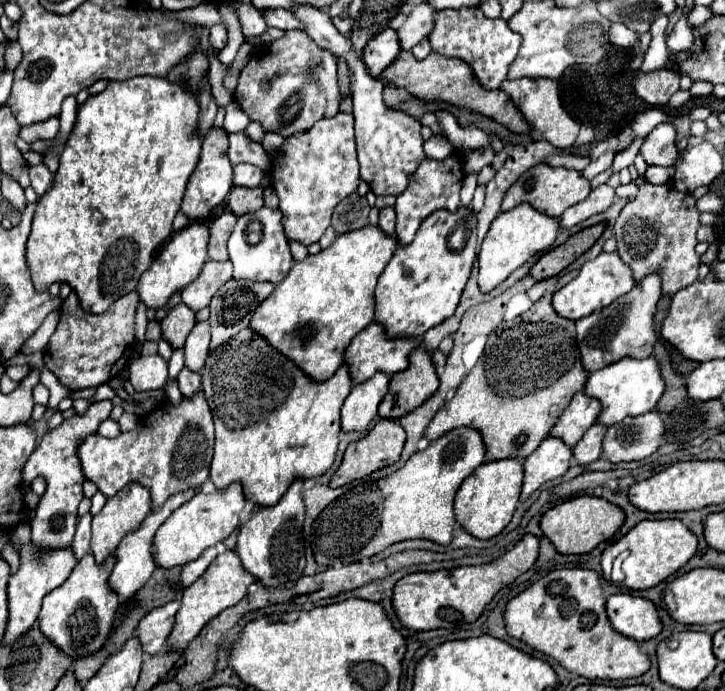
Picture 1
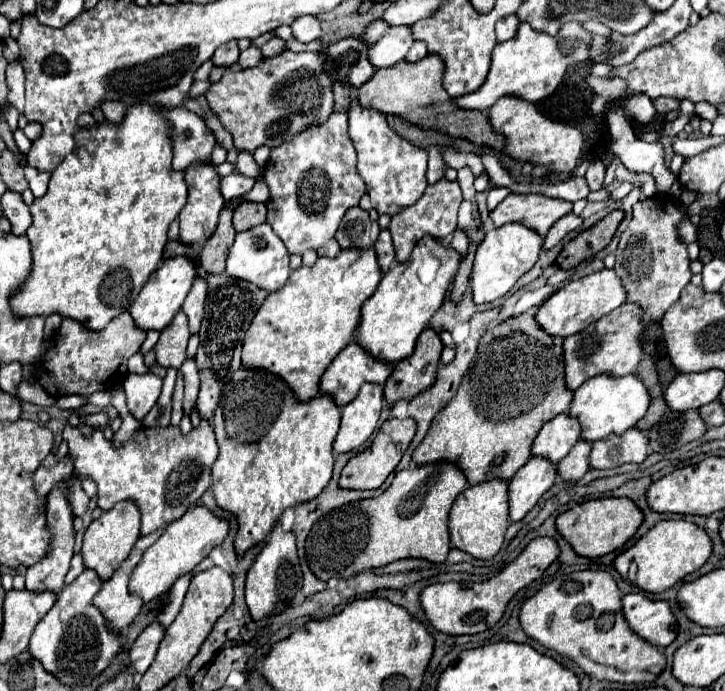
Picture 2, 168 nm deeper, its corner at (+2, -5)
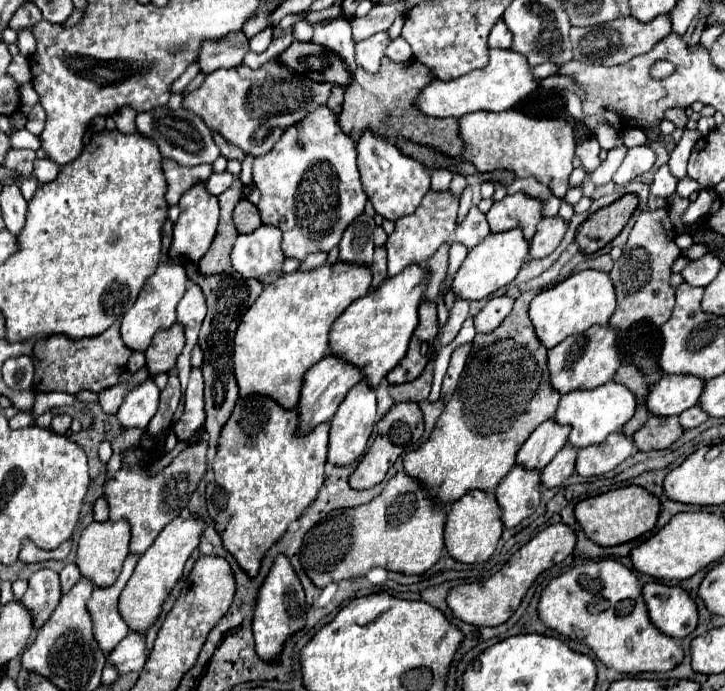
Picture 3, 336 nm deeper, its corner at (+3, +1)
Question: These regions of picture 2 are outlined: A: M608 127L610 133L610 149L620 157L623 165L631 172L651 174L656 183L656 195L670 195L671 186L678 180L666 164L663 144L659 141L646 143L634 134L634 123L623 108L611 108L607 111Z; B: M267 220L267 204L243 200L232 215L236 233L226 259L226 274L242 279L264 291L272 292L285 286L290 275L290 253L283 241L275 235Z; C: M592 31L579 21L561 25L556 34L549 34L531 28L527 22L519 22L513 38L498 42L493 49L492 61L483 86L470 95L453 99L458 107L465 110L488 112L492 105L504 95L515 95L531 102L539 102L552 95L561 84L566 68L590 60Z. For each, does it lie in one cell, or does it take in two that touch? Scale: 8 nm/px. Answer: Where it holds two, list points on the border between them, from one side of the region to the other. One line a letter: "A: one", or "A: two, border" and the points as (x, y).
A: one
B: two, border (265, 222), (260, 222), (238, 232)
C: one

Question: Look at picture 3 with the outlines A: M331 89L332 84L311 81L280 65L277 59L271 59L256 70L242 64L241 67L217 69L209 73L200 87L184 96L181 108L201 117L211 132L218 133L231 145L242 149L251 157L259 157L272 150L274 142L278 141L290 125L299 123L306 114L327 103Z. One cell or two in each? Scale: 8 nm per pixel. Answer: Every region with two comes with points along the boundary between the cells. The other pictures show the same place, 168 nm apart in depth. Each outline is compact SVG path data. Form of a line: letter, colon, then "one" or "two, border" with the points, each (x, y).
A: one

